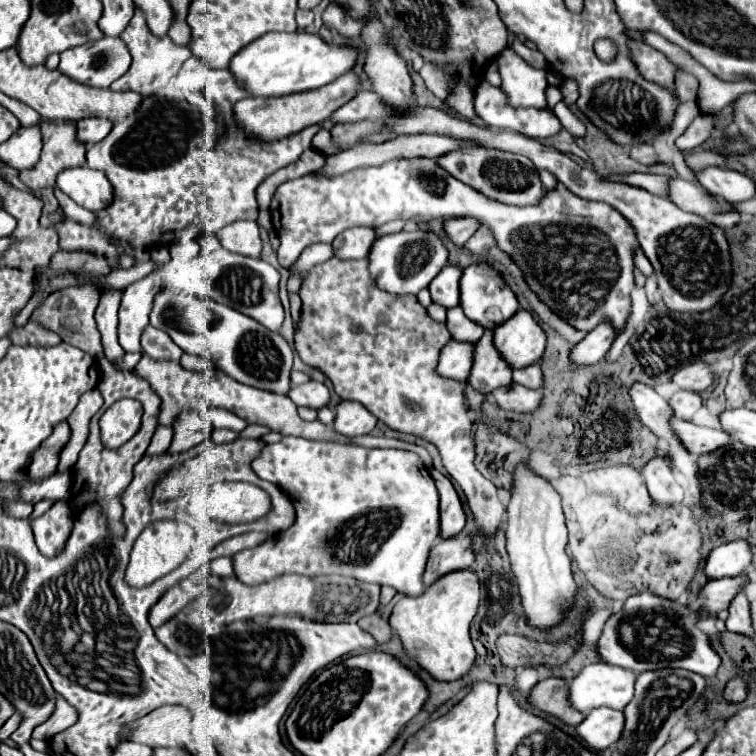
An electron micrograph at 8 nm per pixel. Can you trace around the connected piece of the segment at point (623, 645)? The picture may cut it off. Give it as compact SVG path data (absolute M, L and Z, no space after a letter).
M643 590L629 596L623 608L605 622L595 650L603 662L635 672L671 666L713 678L721 664L721 658L711 648L711 638L697 626L697 622L699 612L689 610L683 600L667 600Z

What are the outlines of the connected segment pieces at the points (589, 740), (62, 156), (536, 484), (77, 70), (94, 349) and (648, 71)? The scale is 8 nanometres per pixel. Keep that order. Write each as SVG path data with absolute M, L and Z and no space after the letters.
M595 708L587 718L577 726L579 738L597 752L603 752L621 738L625 726L625 716L613 708Z
M41 122L43 150L33 168L21 170L19 180L31 188L51 188L57 172L73 166L85 166L85 144L77 140L77 122Z
M519 464L513 470L511 500L507 504L507 552L511 570L519 582L523 612L527 622L537 628L549 628L563 620L577 594L577 584L571 574L571 560L565 552L567 528L561 510L561 496L537 472Z
M103 36L101 40L69 48L69 50L61 52L61 62L59 62L59 70L65 76L73 78L75 82L95 86L95 88L109 88L109 84L115 82L117 78L121 78L129 70L129 66L131 66L131 54L127 50L127 44L119 36L115 36L115 38Z
M71 286L71 288L63 288L53 292L53 296L49 296L49 300L45 300L45 304L41 304L41 312L37 312L37 320L41 320L41 324L45 324L45 328L53 328L53 332L57 332L63 342L81 348L83 352L91 354L93 358L103 358L103 344L101 344L101 334L97 330L95 324L95 308L99 304L101 294L97 292L97 288L91 286Z
M629 42L627 48L629 48L629 56L633 64L637 66L639 74L645 80L675 92L675 76L679 72L677 64L671 64L665 58L665 54L657 54L657 50L649 46L641 46L639 42Z

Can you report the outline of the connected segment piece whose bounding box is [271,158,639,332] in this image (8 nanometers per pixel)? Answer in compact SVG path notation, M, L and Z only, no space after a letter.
M399 158L389 160L381 166L363 166L337 176L307 174L295 180L287 180L277 188L271 200L271 222L281 240L277 254L283 268L291 268L307 246L317 242L331 244L335 236L353 226L381 226L395 218L429 222L433 218L451 216L477 216L483 224L489 224L499 248L511 254L517 266L523 270L529 288L577 330L591 332L605 320L609 320L617 328L617 332L625 326L631 308L629 294L635 286L633 250L639 246L635 232L617 210L613 210L605 202L581 200L579 196L573 196L563 184L557 184L553 190L549 190L535 206L509 206L493 202L461 180L455 180L431 158Z

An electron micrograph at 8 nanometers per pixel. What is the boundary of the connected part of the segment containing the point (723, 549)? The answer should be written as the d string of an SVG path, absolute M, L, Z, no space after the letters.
M733 540L715 548L705 564L705 574L709 578L737 576L751 564L751 546L745 540Z

